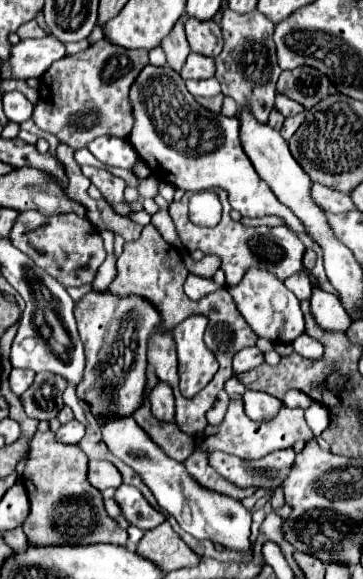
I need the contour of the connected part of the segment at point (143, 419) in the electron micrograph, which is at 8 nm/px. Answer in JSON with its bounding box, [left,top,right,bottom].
[135,398,193,462]

